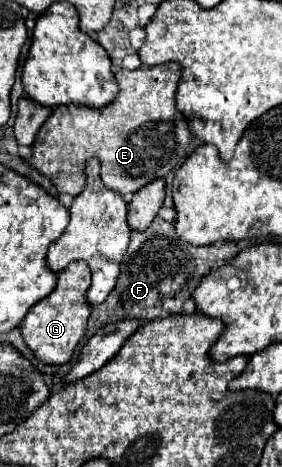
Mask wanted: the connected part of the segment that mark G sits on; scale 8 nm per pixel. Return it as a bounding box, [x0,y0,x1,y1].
[20,261,90,365]

